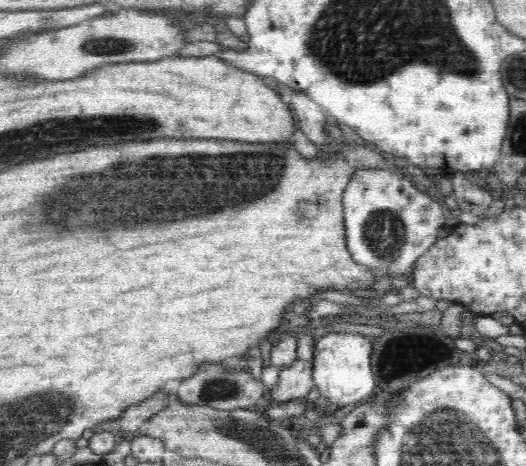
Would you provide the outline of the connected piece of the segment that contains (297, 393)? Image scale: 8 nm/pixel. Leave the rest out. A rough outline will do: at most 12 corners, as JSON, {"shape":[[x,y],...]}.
{"shape":[[312,361],[280,368],[273,404],[305,400],[314,386]]}

